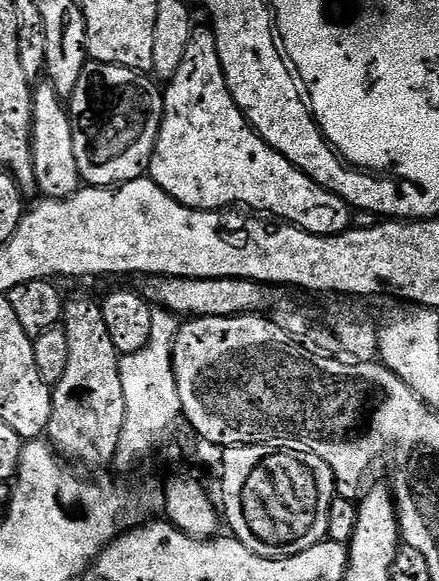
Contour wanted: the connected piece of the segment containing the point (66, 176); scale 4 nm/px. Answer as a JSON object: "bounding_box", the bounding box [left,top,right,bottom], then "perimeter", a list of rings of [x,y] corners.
{"bounding_box":[33,81,82,199],"perimeter":[[[47,81],[38,82],[33,93],[33,164],[37,189],[44,198],[66,199],[82,190],[69,113],[63,97]]]}

